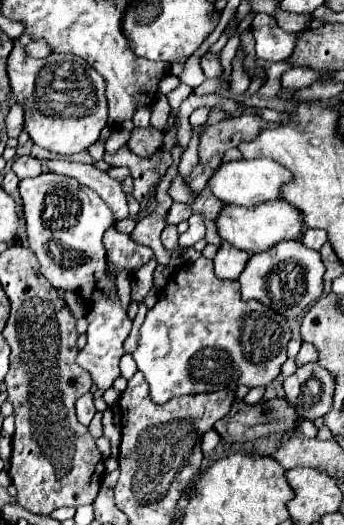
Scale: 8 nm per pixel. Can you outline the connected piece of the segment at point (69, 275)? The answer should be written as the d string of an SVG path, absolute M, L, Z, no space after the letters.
M53 172L21 180L19 194L23 200L29 246L41 264L41 274L53 288L77 292L88 306L87 346L79 352L77 364L93 376L97 388L107 390L119 376L119 360L125 354L123 340L131 332L131 320L119 304L116 277L105 272L105 248L101 238L113 224L111 210L91 188L81 186L75 178Z

